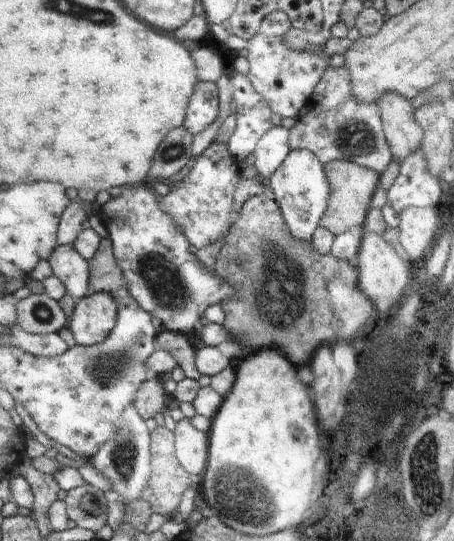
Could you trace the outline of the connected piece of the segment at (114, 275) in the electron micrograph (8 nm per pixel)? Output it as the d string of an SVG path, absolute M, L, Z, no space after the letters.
M109 234L101 239L96 255L89 261L89 267L91 271L89 295L94 295L100 291L114 293L116 289L126 286L124 272L118 265Z

